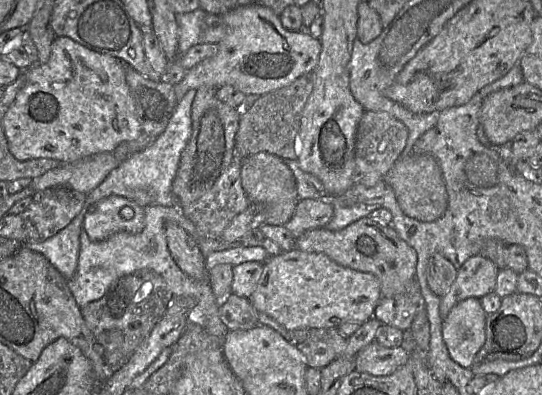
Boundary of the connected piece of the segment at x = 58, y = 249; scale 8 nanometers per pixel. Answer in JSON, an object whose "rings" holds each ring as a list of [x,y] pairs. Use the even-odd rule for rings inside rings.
{"rings":[[[85,202],[82,211],[71,221],[69,225],[60,230],[57,234],[43,242],[26,245],[29,249],[43,254],[67,280],[72,279],[77,271],[80,253],[80,233],[83,228],[83,221],[87,210],[88,206]]]}

